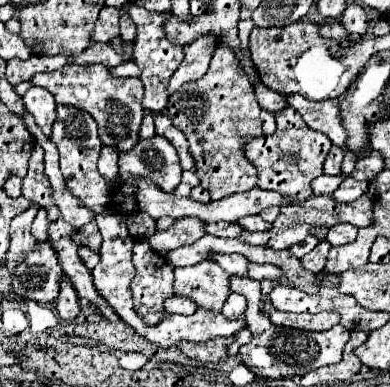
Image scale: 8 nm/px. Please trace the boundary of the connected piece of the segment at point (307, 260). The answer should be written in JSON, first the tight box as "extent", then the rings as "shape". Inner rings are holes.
{"extent":[300,240,330,272],"shape":[[[320,240],[318,246],[312,252],[308,252],[304,258],[300,258],[302,266],[306,270],[310,270],[310,272],[322,272],[324,270],[324,264],[326,264],[328,250],[330,250],[330,244],[326,240]]]}

